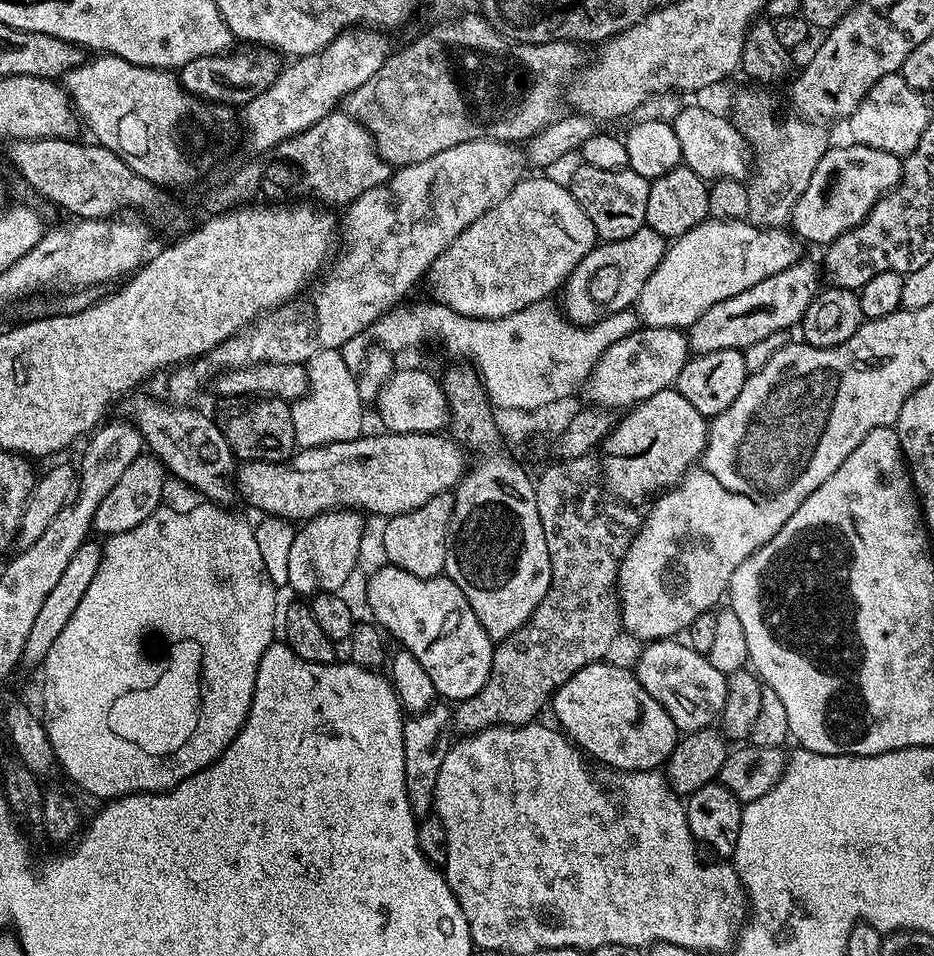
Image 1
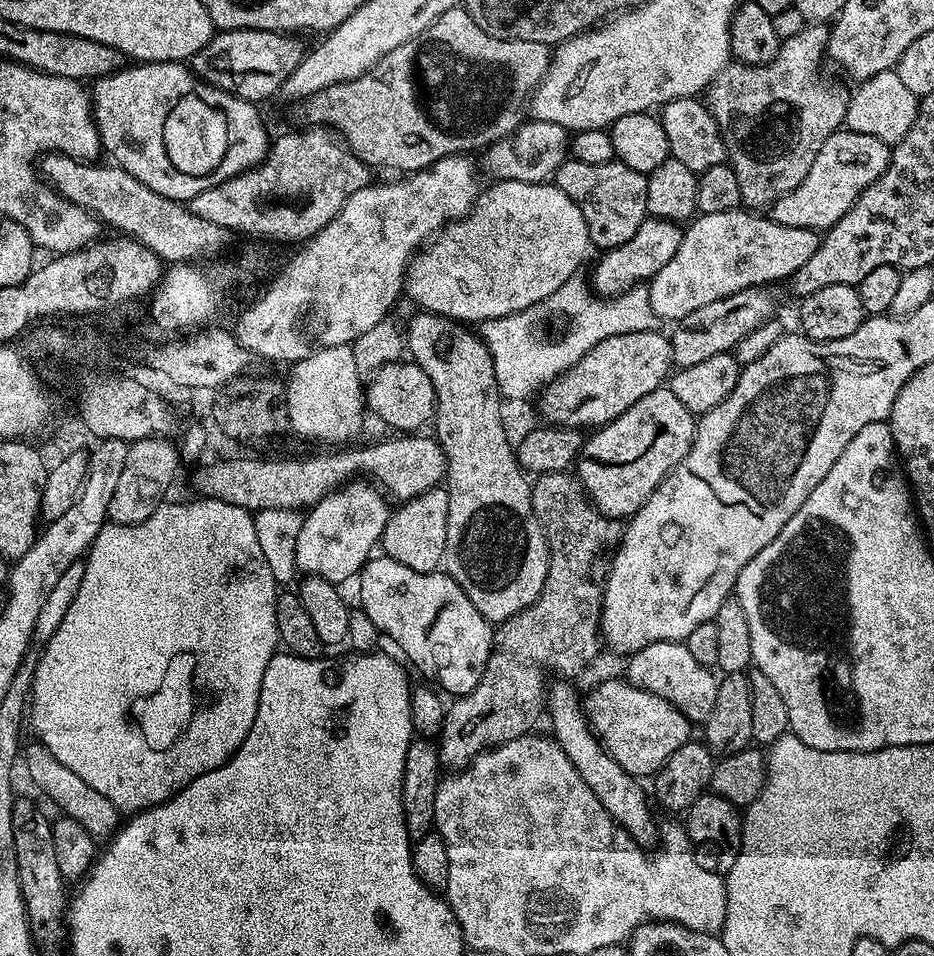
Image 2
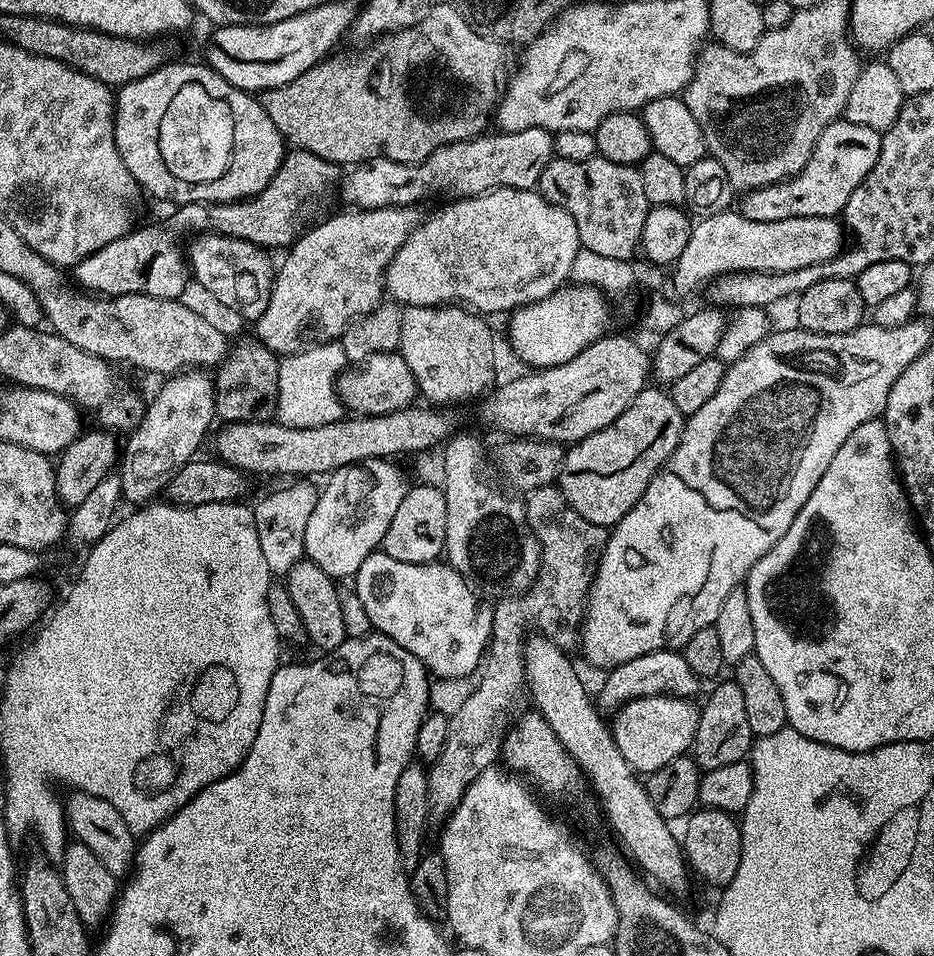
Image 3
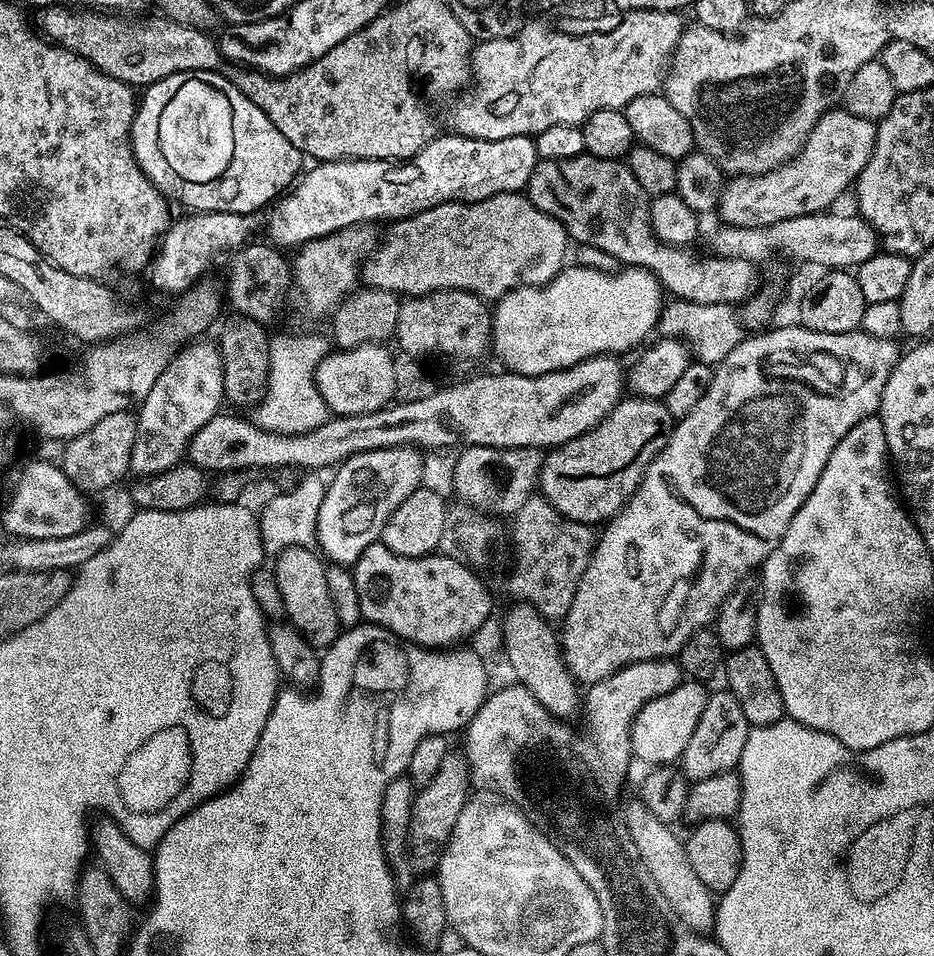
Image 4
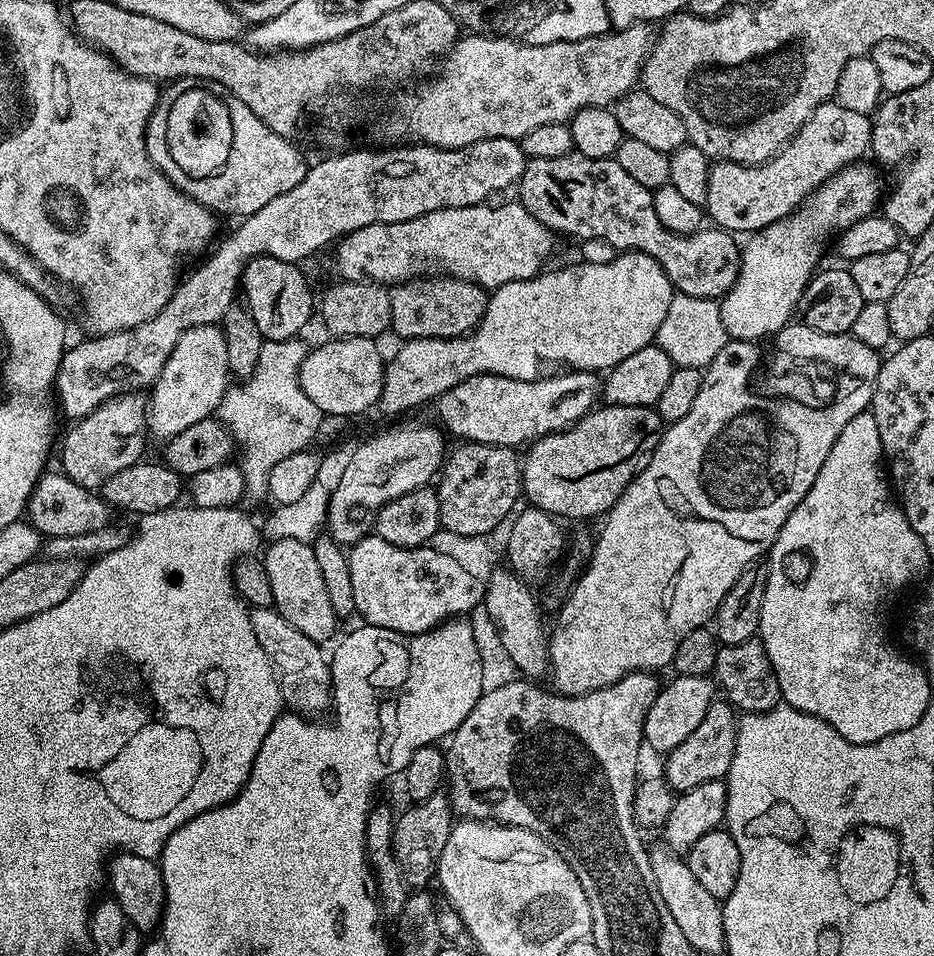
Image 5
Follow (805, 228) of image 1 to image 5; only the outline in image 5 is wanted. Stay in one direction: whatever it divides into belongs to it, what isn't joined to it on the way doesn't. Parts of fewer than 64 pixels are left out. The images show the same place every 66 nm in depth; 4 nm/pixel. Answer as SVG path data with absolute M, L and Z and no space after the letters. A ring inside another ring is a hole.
M825 102L817 106L806 122L792 135L791 140L771 156L765 164L735 164L729 160L717 160L708 170L708 193L706 194L706 216L715 227L733 234L751 234L783 216L795 212L823 180L842 171L847 164L857 163L872 143L873 121L868 116L858 114L858 110L846 110L846 106L835 102Z

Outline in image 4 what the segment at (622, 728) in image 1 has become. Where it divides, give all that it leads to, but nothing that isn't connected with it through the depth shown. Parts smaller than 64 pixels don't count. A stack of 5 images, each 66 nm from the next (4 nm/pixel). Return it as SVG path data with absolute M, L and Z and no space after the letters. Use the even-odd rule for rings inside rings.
M685 679L670 694L662 694L662 698L654 698L654 702L646 702L632 723L632 754L644 766L675 765L683 757L686 742L690 742L690 734L694 734L694 726L698 726L698 718L702 718L702 710L706 710L709 689L701 681Z

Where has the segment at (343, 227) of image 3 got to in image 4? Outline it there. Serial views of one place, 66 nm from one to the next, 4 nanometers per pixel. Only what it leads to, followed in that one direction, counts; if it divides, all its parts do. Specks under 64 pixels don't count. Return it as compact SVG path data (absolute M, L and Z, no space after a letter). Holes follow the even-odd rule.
M357 226L343 228L322 238L306 242L295 253L291 261L292 286L295 295L300 295L300 304L312 316L331 317L336 307L357 291L360 280L360 269L365 260L372 254L378 243L375 227Z

